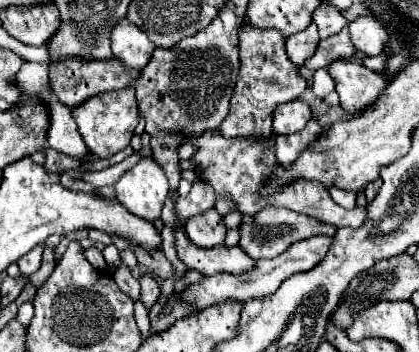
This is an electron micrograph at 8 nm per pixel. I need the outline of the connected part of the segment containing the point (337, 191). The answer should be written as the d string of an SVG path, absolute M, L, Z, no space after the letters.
M331 188L333 192L331 192L331 198L339 204L339 206L343 206L343 208L353 208L353 204L355 204L355 194L353 192L349 192L349 190L341 190L341 188Z

